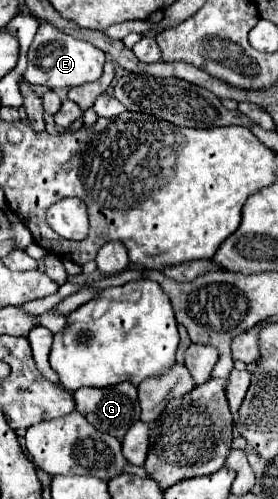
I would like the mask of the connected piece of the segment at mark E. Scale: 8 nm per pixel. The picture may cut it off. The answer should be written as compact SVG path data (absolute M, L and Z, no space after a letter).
M41 23L29 47L27 61L29 67L23 75L25 81L29 81L31 85L47 85L49 89L57 89L57 87L75 87L99 79L105 65L105 53L87 41L61 33L49 23Z

